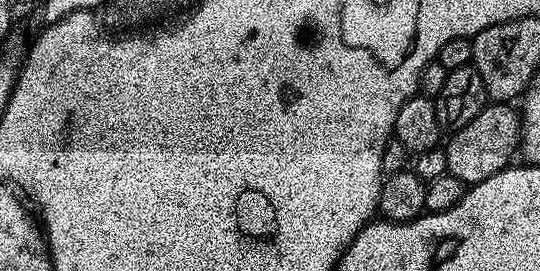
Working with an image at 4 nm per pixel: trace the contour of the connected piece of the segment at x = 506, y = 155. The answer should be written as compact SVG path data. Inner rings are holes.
M488 103L468 127L453 130L449 137L444 145L448 159L446 173L469 187L496 175L515 160L522 144L522 118L513 104Z

